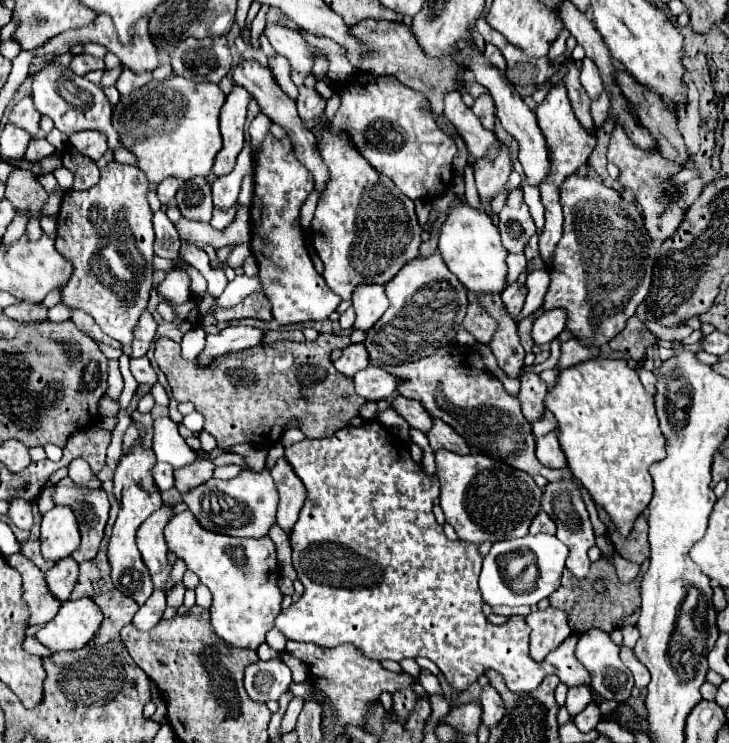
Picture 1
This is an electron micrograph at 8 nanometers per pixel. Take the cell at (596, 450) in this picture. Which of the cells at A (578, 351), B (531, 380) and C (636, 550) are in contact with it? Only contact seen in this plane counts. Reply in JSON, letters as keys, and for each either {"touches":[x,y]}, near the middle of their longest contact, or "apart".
{"A":{"touches":[579,362]},"B":{"touches":[544,401]},"C":{"touches":[615,524]}}

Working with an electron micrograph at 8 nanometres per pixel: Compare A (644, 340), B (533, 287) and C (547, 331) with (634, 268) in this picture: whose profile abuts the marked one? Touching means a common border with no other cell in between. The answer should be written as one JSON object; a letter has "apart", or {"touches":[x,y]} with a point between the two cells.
{"A":{"touches":[620,331]},"B":{"touches":[547,286]},"C":{"touches":[563,309]}}

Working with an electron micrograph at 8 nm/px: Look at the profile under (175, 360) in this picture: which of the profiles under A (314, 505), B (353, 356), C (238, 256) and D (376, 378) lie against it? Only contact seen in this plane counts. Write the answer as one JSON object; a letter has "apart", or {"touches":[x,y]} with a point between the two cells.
{"A":{"touches":[328,435]},"B":{"touches":[341,372]},"C":"apart","D":{"touches":[357,392]}}

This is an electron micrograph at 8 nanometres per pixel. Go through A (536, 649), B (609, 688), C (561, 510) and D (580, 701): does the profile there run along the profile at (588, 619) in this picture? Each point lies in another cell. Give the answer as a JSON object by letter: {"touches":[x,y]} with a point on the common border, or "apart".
{"A":{"touches":[563,611]},"B":{"touches":[598,628]},"C":{"touches":[576,577]},"D":"apart"}

